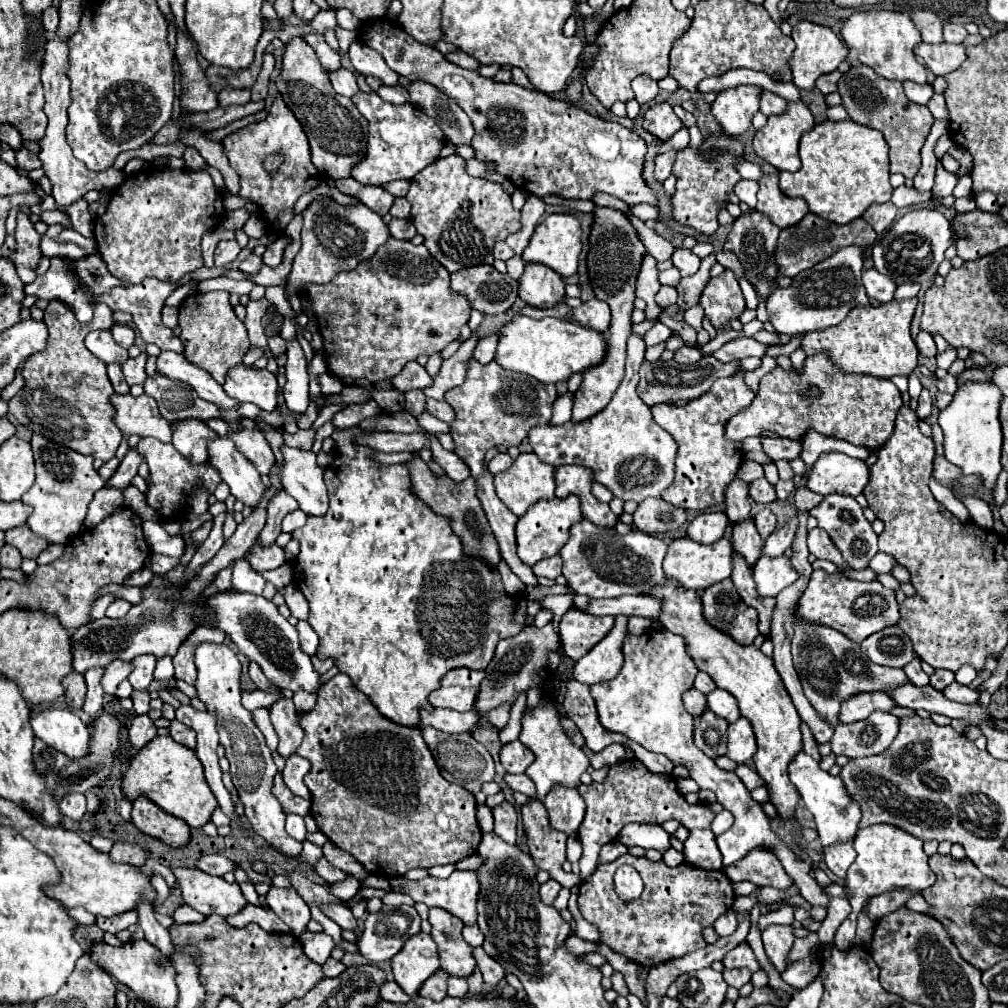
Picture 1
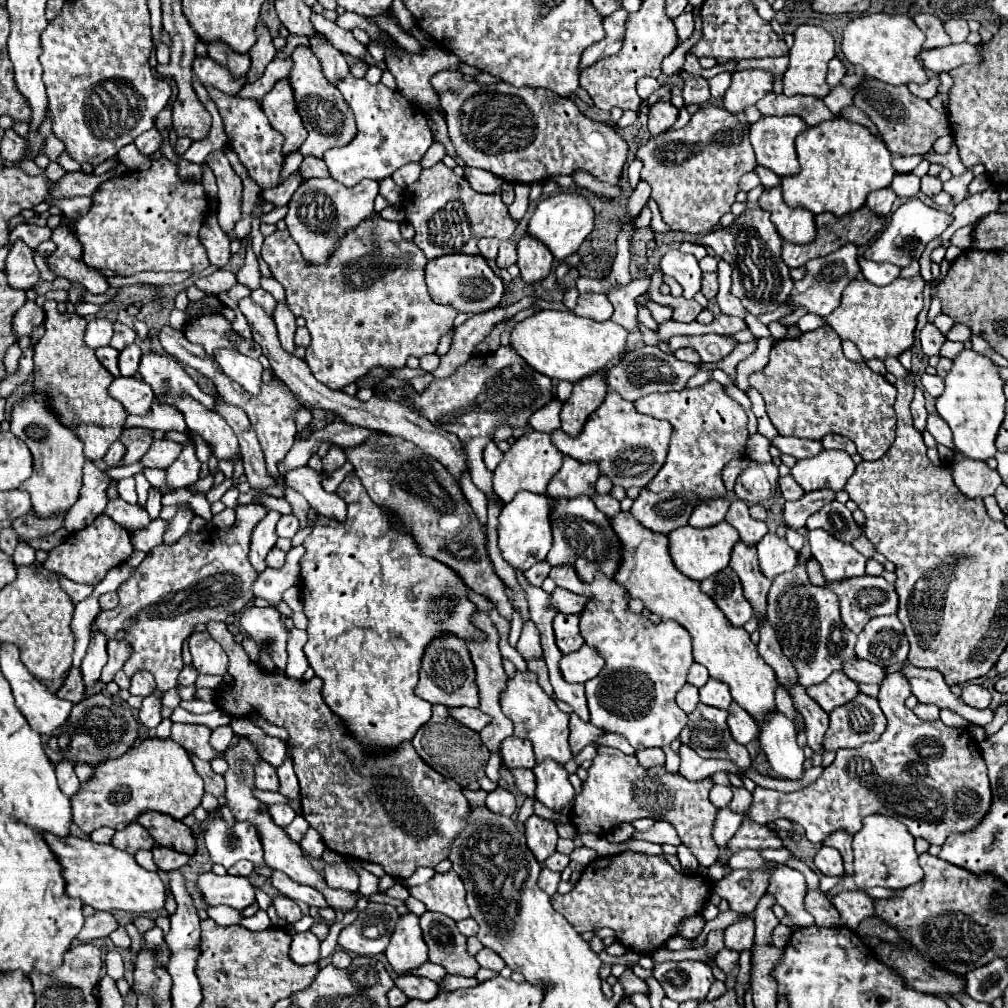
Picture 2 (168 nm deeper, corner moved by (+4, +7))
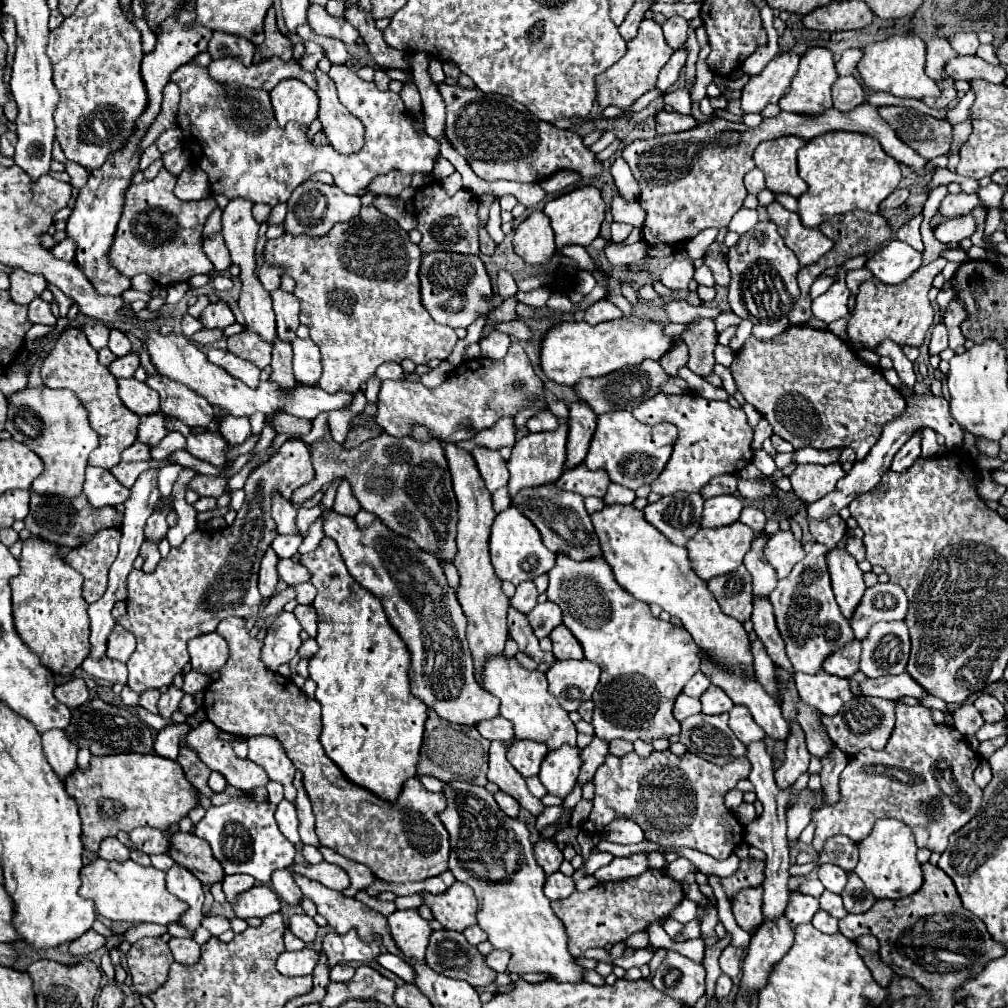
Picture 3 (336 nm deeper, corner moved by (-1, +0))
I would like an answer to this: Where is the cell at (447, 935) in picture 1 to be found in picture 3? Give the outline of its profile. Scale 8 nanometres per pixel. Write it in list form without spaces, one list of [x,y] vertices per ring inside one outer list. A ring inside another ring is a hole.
[[[434,931],[426,949],[426,963],[436,973],[468,981],[472,987],[486,987],[496,981],[496,973],[486,965],[484,955],[458,931]]]

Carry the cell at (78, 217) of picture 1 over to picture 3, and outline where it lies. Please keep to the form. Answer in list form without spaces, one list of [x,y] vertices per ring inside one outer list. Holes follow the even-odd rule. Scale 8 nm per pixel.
[[[139,274],[131,279],[132,289],[144,293],[150,292],[156,287],[156,283],[146,274]]]

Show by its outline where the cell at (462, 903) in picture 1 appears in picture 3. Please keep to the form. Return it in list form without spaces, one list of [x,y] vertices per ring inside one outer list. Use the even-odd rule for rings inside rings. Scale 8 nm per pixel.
[[[456,881],[442,895],[430,895],[430,893],[422,893],[422,895],[424,895],[426,905],[430,907],[434,919],[438,919],[444,925],[444,929],[464,931],[466,927],[476,925],[478,899],[476,899],[472,887]]]

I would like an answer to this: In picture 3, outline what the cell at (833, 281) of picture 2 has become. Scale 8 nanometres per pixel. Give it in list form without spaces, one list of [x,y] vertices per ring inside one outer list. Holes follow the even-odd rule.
[[[840,271],[838,281],[824,295],[812,301],[812,313],[822,321],[832,323],[848,313],[848,299],[850,299],[850,291],[844,283],[844,271]]]

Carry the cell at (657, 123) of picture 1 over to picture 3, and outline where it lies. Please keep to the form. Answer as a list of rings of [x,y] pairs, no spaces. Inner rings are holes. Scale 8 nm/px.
[[[660,111],[656,115],[656,131],[658,135],[666,135],[666,133],[680,133],[680,131],[688,131],[694,125],[698,125],[694,121],[692,115],[680,115],[680,113],[668,113],[668,111]]]

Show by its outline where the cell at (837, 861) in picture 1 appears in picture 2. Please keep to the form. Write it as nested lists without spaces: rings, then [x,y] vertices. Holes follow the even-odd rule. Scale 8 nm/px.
[[[823,846],[817,856],[815,856],[815,866],[825,874],[825,876],[841,876],[843,874],[843,860],[841,854],[835,848]]]

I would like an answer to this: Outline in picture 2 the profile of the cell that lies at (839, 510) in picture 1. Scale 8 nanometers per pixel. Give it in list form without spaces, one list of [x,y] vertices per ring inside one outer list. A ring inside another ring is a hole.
[[[837,500],[825,504],[825,508],[817,510],[817,514],[809,516],[807,528],[809,530],[823,528],[831,536],[835,536],[837,540],[841,540],[845,544],[851,544],[853,540],[857,540],[857,536],[863,536],[863,532],[865,532],[863,526],[859,526],[853,520],[853,512],[845,504],[841,504]]]

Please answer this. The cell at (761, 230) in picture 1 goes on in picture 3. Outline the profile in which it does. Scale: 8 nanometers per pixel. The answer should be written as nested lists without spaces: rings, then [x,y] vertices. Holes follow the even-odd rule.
[[[772,221],[756,223],[748,233],[740,237],[738,245],[728,251],[728,267],[728,303],[738,317],[748,319],[754,325],[772,323],[780,317],[786,317],[790,313],[790,307],[800,297],[800,289],[796,283],[800,263],[796,255],[786,247],[784,239],[778,235],[776,225]]]

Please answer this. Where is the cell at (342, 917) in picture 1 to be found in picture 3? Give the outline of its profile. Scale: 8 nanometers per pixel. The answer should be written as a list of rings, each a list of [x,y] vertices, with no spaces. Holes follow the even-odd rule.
[[[290,869],[274,871],[274,875],[272,875],[272,887],[280,895],[280,899],[284,903],[288,903],[288,905],[298,905],[300,899],[304,897],[302,891],[298,889],[298,885],[296,885],[294,875],[292,875]]]

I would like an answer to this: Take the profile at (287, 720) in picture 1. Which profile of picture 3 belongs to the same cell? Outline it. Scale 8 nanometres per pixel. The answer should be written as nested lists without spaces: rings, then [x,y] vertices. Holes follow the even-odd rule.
[[[250,737],[248,747],[250,747],[248,759],[254,761],[256,765],[260,765],[268,773],[270,781],[282,783],[284,797],[294,804],[297,791],[292,785],[292,779],[294,779],[296,767],[282,751],[282,745],[272,737]]]

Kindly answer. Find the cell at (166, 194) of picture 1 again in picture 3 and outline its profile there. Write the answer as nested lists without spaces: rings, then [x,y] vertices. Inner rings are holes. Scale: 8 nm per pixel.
[[[162,169],[156,179],[144,179],[142,183],[128,187],[118,231],[108,253],[110,263],[118,267],[122,275],[134,277],[146,273],[160,287],[168,287],[178,281],[188,281],[192,275],[212,271],[212,263],[202,251],[202,229],[208,215],[216,209],[216,201],[212,197],[180,201],[174,195],[174,185],[176,177]]]

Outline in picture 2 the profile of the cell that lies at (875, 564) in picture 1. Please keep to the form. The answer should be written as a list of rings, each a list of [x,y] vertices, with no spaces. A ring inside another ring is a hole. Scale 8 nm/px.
[[[861,536],[859,540],[855,540],[855,542],[853,542],[853,548],[855,548],[857,552],[861,552],[865,558],[873,558],[873,556],[877,554],[877,550],[873,548],[873,544],[871,544],[865,536]]]

